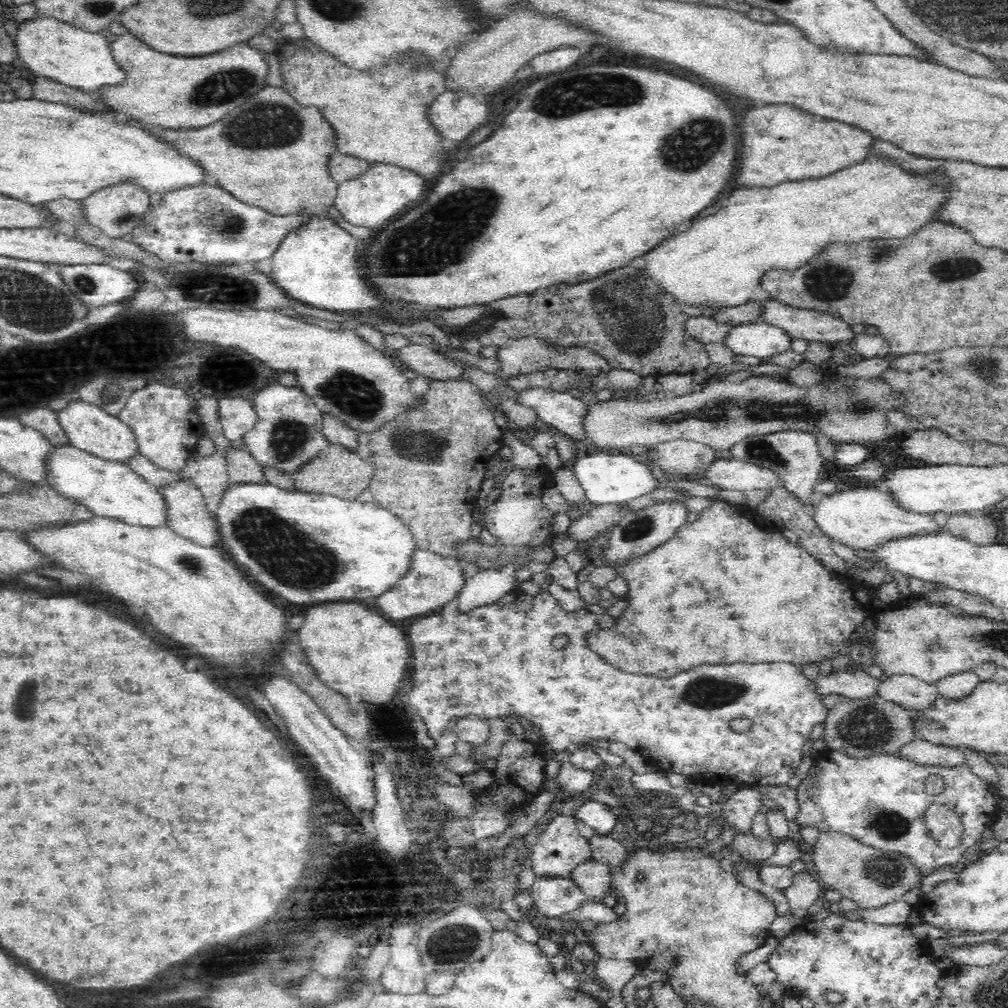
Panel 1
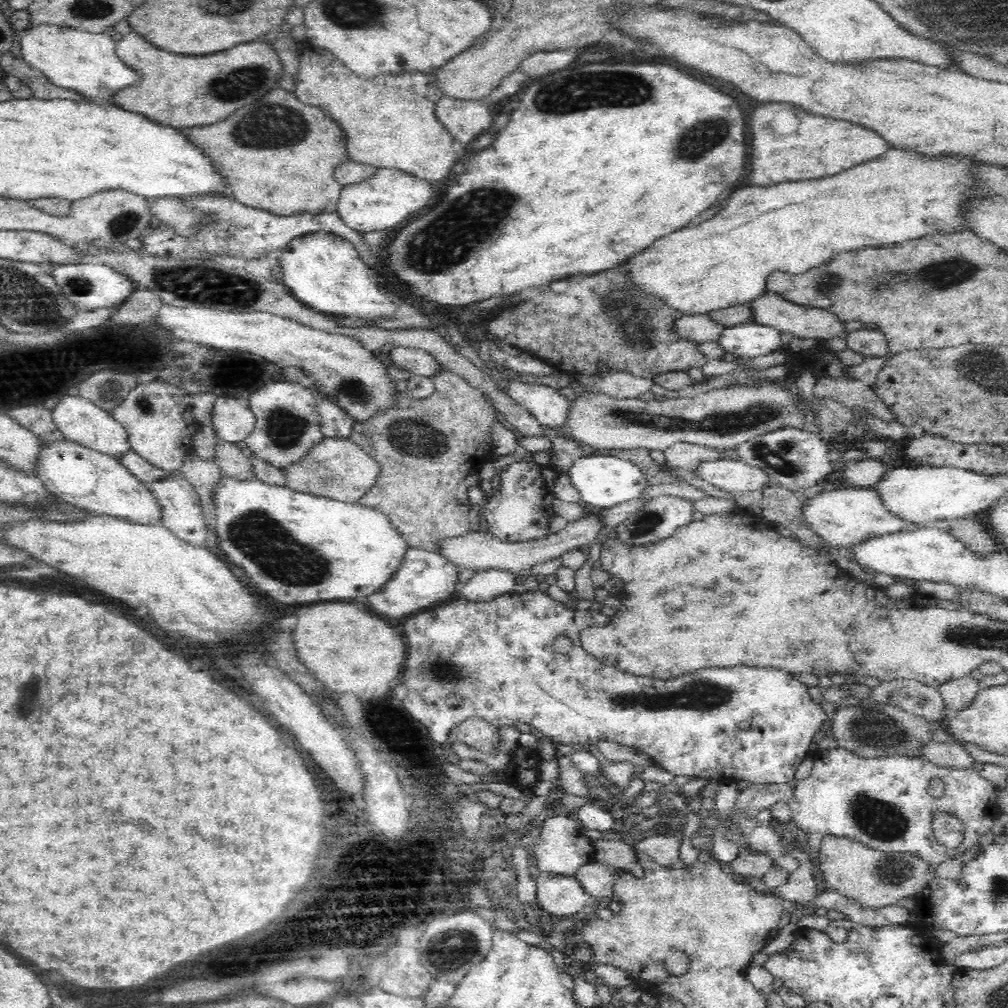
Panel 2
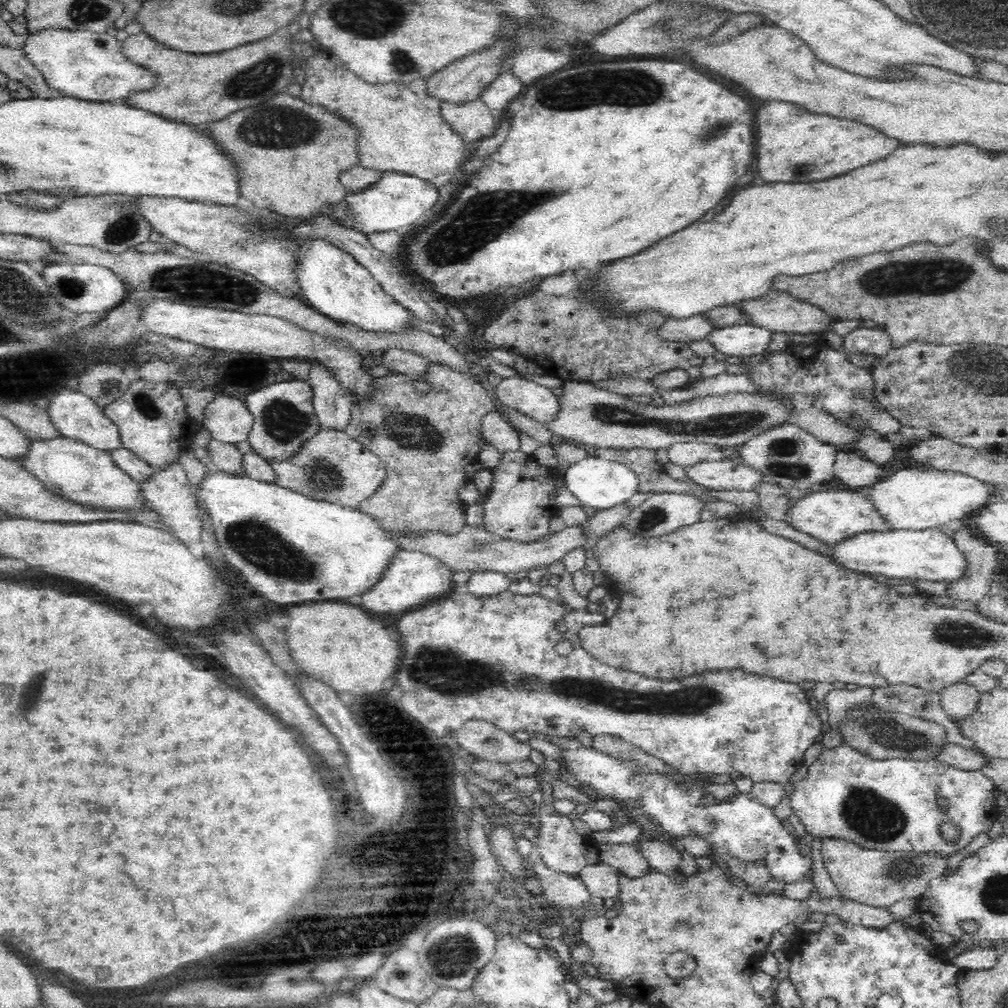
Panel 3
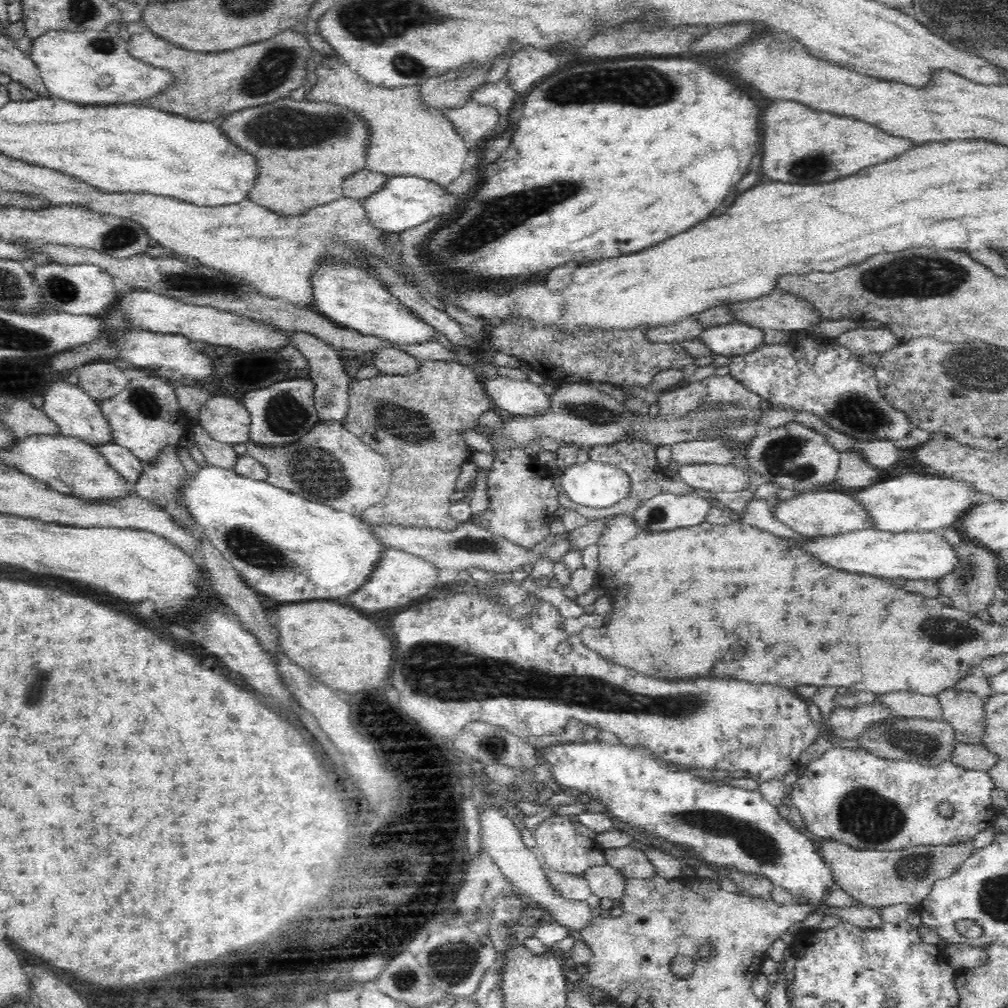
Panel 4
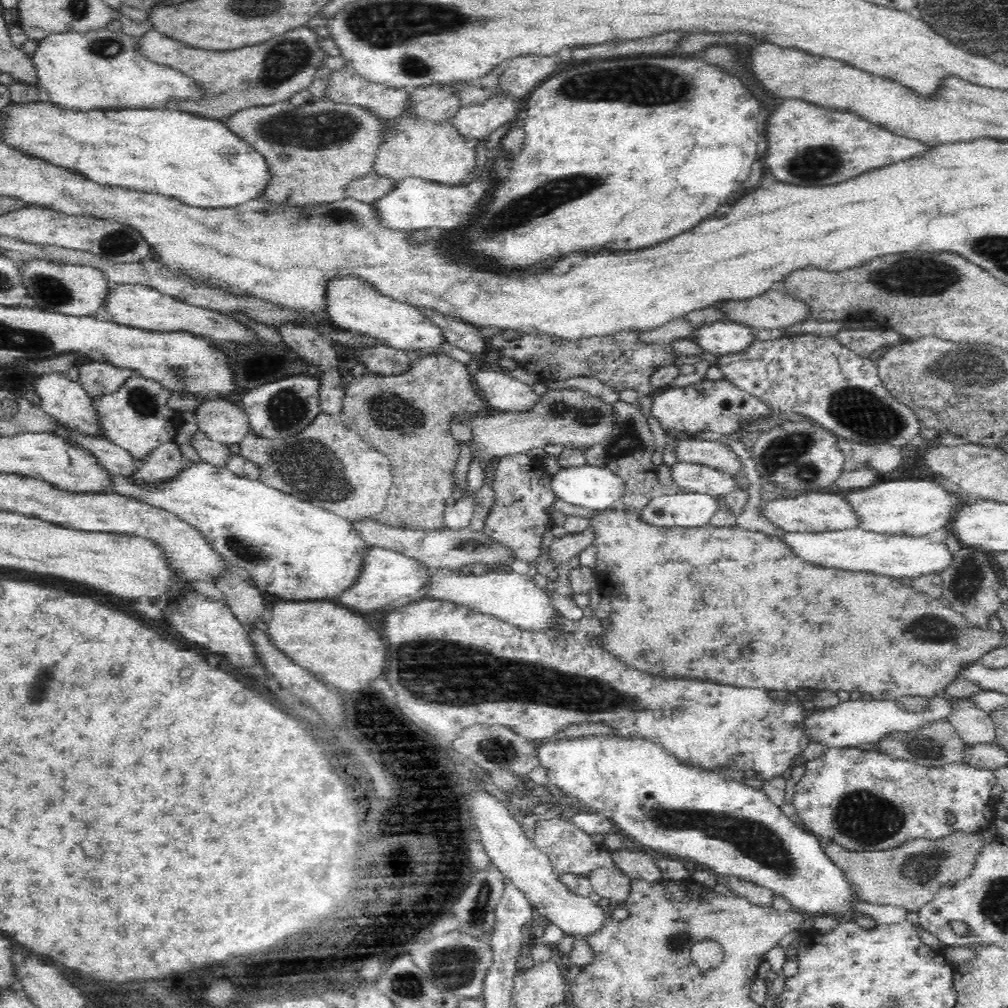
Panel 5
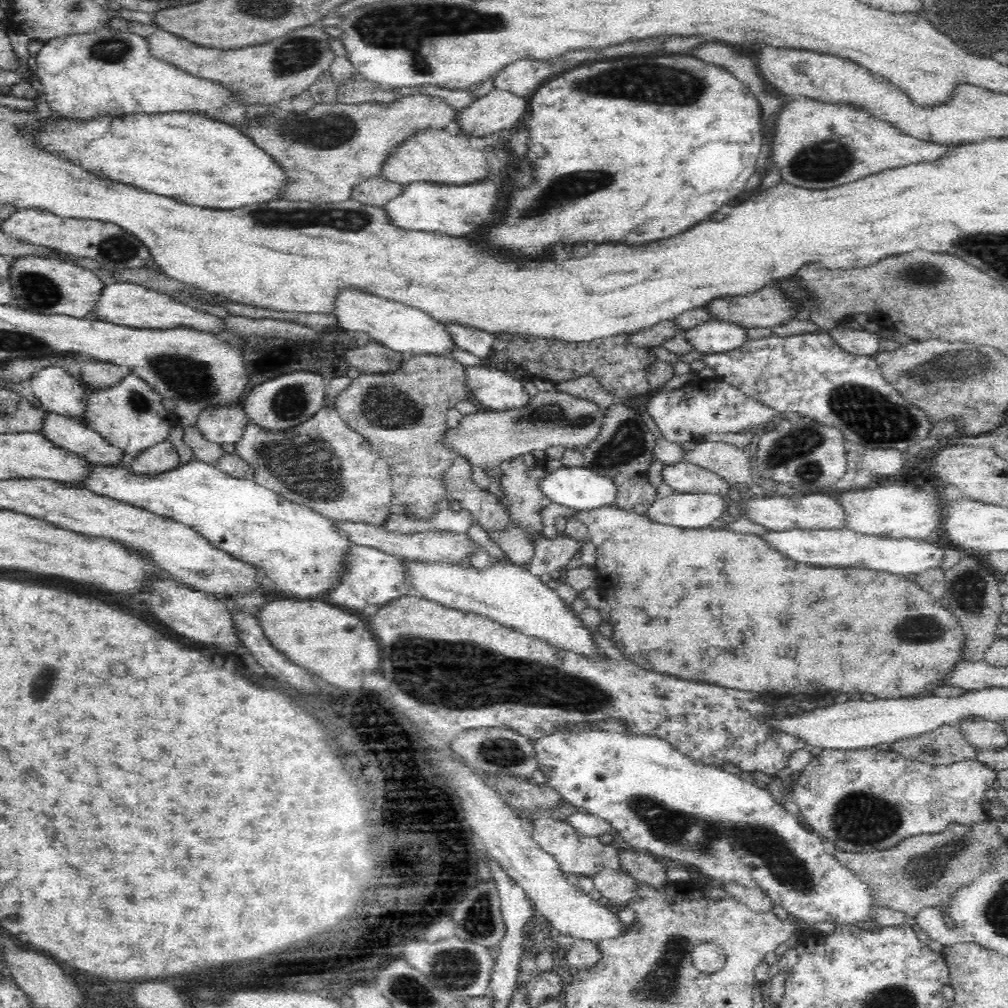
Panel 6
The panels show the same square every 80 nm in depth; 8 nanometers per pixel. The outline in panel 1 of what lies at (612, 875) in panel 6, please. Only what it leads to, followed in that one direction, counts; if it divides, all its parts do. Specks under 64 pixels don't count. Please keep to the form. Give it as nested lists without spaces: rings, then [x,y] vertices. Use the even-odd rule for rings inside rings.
[[[584,861],[577,864],[569,876],[579,886],[586,898],[604,898],[612,883],[611,867],[600,861]]]

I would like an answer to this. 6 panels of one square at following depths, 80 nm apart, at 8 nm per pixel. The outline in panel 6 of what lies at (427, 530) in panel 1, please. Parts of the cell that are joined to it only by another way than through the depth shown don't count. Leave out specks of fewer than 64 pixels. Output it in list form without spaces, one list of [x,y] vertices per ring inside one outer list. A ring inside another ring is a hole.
[[[416,355],[404,361],[402,368],[388,373],[361,373],[336,397],[336,410],[342,420],[361,434],[388,461],[392,477],[392,500],[388,516],[404,514],[412,520],[430,520],[440,512],[438,502],[448,497],[444,472],[459,456],[446,441],[446,414],[458,402],[469,400],[477,404],[467,388],[466,367],[450,355]]]

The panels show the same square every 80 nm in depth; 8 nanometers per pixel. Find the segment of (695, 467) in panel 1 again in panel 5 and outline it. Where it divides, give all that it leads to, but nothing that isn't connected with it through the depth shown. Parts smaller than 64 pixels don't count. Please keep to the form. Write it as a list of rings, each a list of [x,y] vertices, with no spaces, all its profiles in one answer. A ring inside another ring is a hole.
[[[685,437],[675,442],[674,447],[677,462],[711,466],[736,476],[742,473],[741,460],[726,443]]]

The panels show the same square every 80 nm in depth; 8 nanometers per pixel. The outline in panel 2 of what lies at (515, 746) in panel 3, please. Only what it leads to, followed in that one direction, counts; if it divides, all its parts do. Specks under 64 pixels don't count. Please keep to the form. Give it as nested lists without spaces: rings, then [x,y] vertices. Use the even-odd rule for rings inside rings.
[[[472,717],[468,718],[468,720],[464,720],[460,726],[457,726],[456,733],[457,740],[464,742],[464,744],[468,746],[472,746],[486,753],[498,753],[497,750],[495,750],[498,742],[498,728],[483,719]]]

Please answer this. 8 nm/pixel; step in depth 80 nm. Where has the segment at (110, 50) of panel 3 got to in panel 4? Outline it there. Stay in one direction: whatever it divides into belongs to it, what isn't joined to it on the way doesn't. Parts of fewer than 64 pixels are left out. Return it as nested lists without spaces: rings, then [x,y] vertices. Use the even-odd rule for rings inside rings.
[[[49,30],[32,39],[27,53],[38,67],[42,80],[53,98],[68,99],[70,102],[93,105],[138,104],[145,98],[166,90],[171,83],[171,76],[167,70],[154,68],[132,58],[127,51],[127,39],[122,38],[119,33],[110,33],[106,30]]]

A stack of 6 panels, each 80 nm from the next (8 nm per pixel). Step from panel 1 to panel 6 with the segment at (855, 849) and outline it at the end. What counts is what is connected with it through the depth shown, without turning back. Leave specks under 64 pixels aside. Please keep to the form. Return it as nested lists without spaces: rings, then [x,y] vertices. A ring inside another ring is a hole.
[[[995,819],[980,822],[972,828],[954,824],[948,826],[940,834],[920,834],[912,838],[904,839],[898,845],[886,850],[875,850],[870,853],[848,852],[836,847],[832,856],[854,877],[863,882],[869,888],[871,901],[874,906],[894,908],[915,917],[924,907],[943,905],[951,897],[951,894],[966,883],[972,882],[987,867],[987,856],[992,849],[1005,843],[995,825]]]

